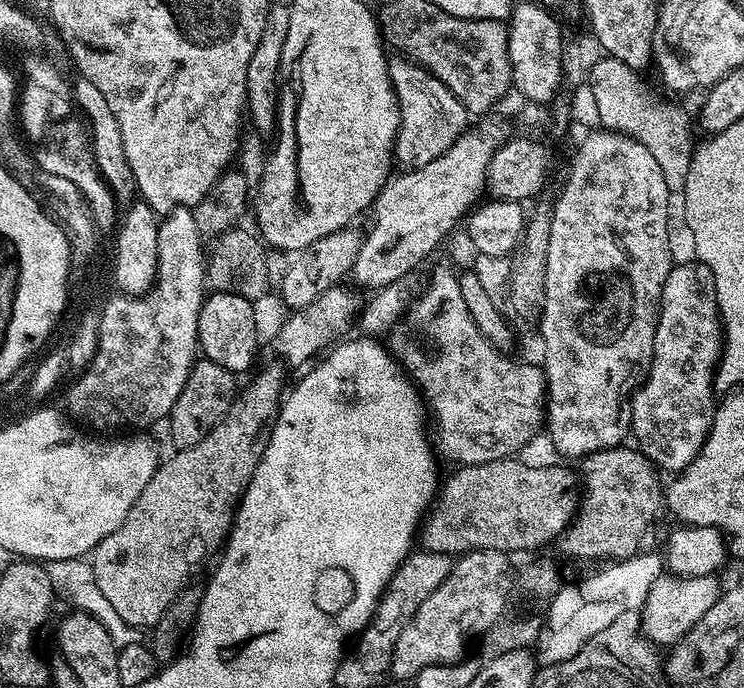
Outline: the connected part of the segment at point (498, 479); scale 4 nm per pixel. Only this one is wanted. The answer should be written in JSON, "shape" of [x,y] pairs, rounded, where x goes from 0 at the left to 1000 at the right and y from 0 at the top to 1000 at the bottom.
{"shape":[[[679,666],[652,674],[626,674],[595,693],[562,775],[562,791],[571,802],[587,802],[609,811],[634,798],[669,801],[679,805],[710,802],[731,791],[749,786],[767,762],[778,738],[780,698],[776,688],[758,674],[742,679],[723,677],[718,672],[703,674],[699,666]]]}

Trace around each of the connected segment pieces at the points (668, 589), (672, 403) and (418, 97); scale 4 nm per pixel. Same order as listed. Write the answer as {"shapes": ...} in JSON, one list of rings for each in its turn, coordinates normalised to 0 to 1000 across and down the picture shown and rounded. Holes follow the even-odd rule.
{"shapes":[[[[891,834],[876,852],[860,884],[860,917],[868,929],[883,939],[905,939],[927,916],[968,866],[970,849],[962,844],[961,836],[910,837]]],[[[926,376],[926,384],[910,382],[901,392],[901,398],[892,411],[890,433],[887,435],[887,459],[882,464],[882,484],[879,485],[879,515],[876,516],[876,531],[871,539],[871,551],[849,571],[849,615],[847,618],[848,632],[855,632],[853,650],[866,658],[866,663],[883,682],[898,685],[898,689],[913,689],[925,679],[925,673],[938,660],[938,654],[945,648],[946,638],[952,634],[952,626],[957,618],[957,605],[962,600],[965,586],[965,570],[960,563],[962,549],[962,532],[968,528],[968,513],[973,510],[973,472],[968,469],[968,452],[962,443],[962,417],[960,416],[960,398],[948,384],[940,378]]],[[[532,84],[526,89],[527,128],[532,134],[532,147],[538,156],[538,182],[530,211],[530,233],[534,240],[552,247],[573,241],[573,235],[583,235],[605,212],[624,196],[632,180],[632,167],[621,148],[610,138],[601,141],[593,132],[593,119],[581,106],[570,110],[574,100],[565,100],[565,110],[543,110],[543,99],[554,89],[544,84]],[[591,134],[593,135],[591,135]],[[597,138],[597,140],[595,140]]]]}

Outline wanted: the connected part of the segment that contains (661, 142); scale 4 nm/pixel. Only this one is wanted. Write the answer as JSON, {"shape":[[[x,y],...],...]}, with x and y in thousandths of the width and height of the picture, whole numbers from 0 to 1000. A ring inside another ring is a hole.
{"shape":[[[809,81],[794,97],[788,125],[797,140],[798,160],[808,179],[805,182],[813,190],[848,198],[868,212],[874,224],[884,228],[884,241],[890,247],[891,263],[895,265],[899,281],[918,281],[929,233],[927,214],[925,215],[925,169],[903,148],[883,147],[868,131],[859,110],[862,109],[856,100],[819,81]],[[817,93],[828,93],[833,105],[812,116],[812,99],[817,99]],[[801,116],[806,116],[806,122],[801,122]]]}

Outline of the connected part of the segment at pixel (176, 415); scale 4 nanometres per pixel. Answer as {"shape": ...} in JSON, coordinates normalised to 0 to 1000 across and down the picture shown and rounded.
{"shape":[[[269,520],[258,531],[255,544],[250,549],[250,561],[245,561],[245,573],[239,573],[239,584],[234,584],[230,599],[223,606],[226,628],[231,632],[231,651],[241,654],[261,648],[282,625],[288,625],[290,615],[309,596],[313,581],[320,574],[319,548],[293,526]]]}

